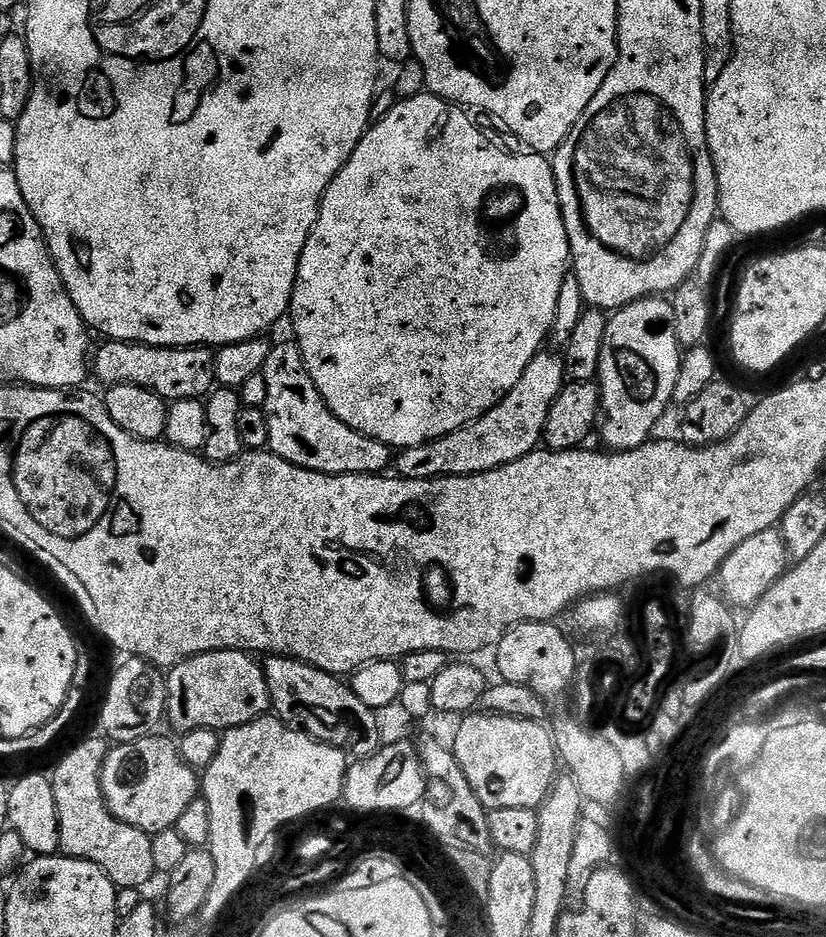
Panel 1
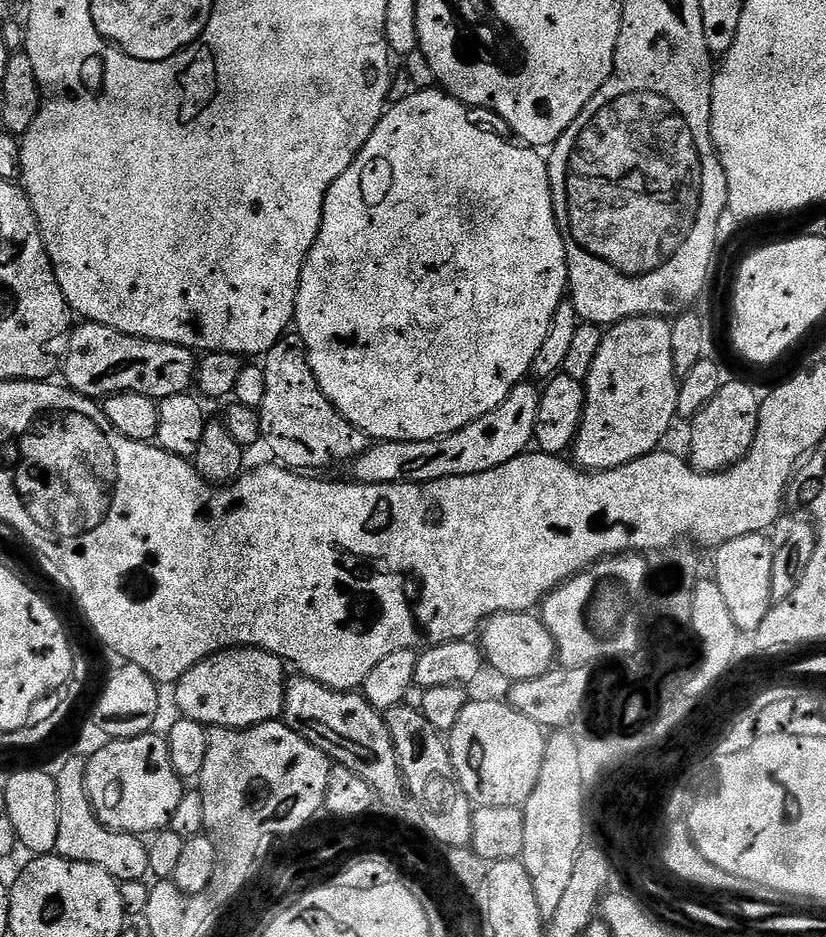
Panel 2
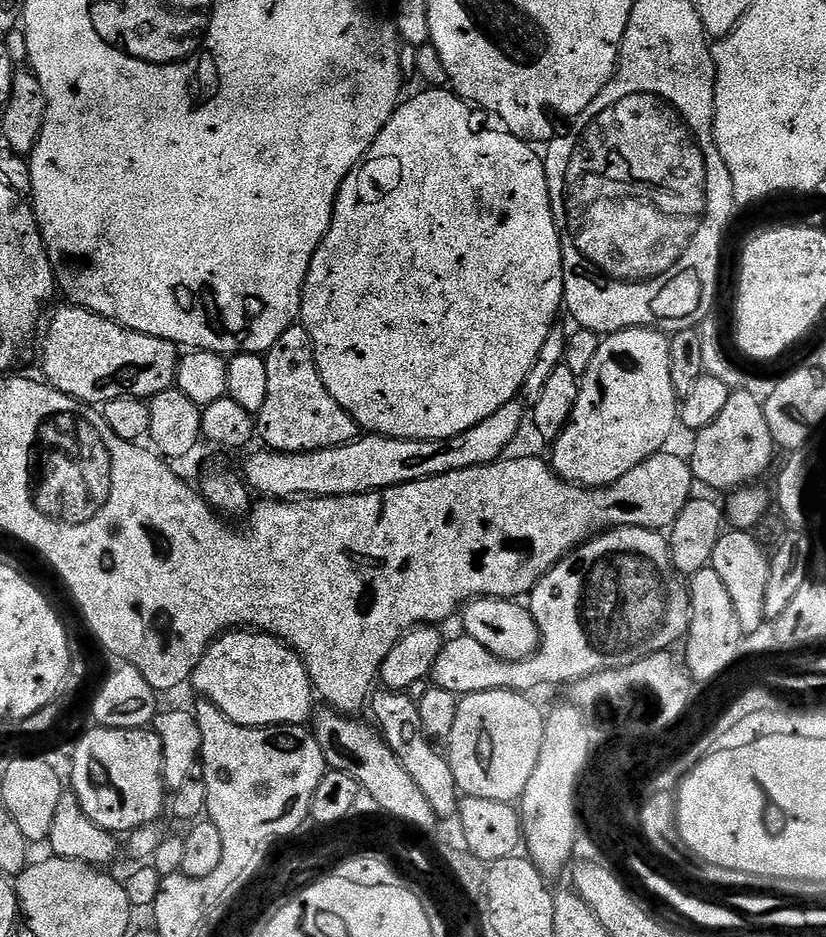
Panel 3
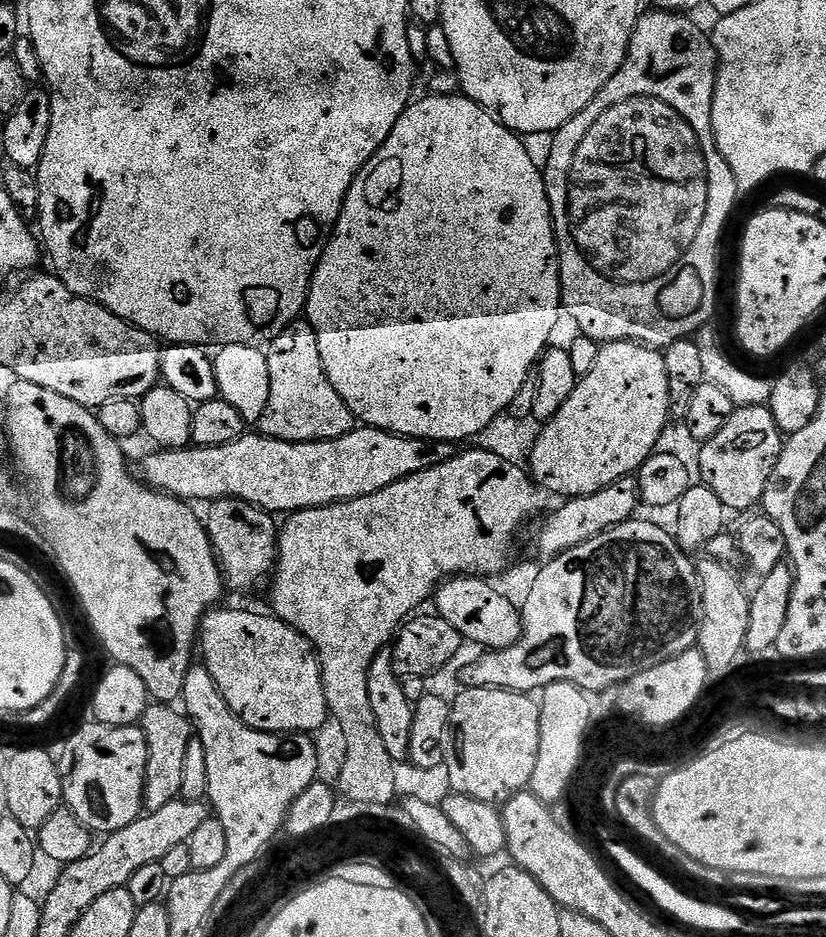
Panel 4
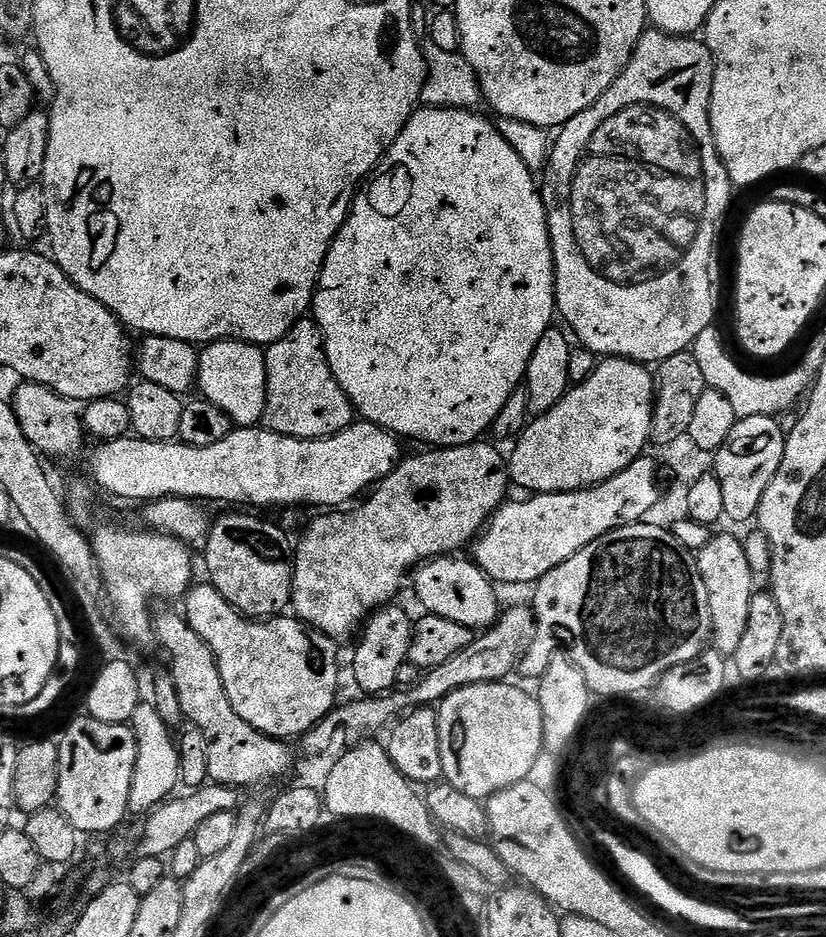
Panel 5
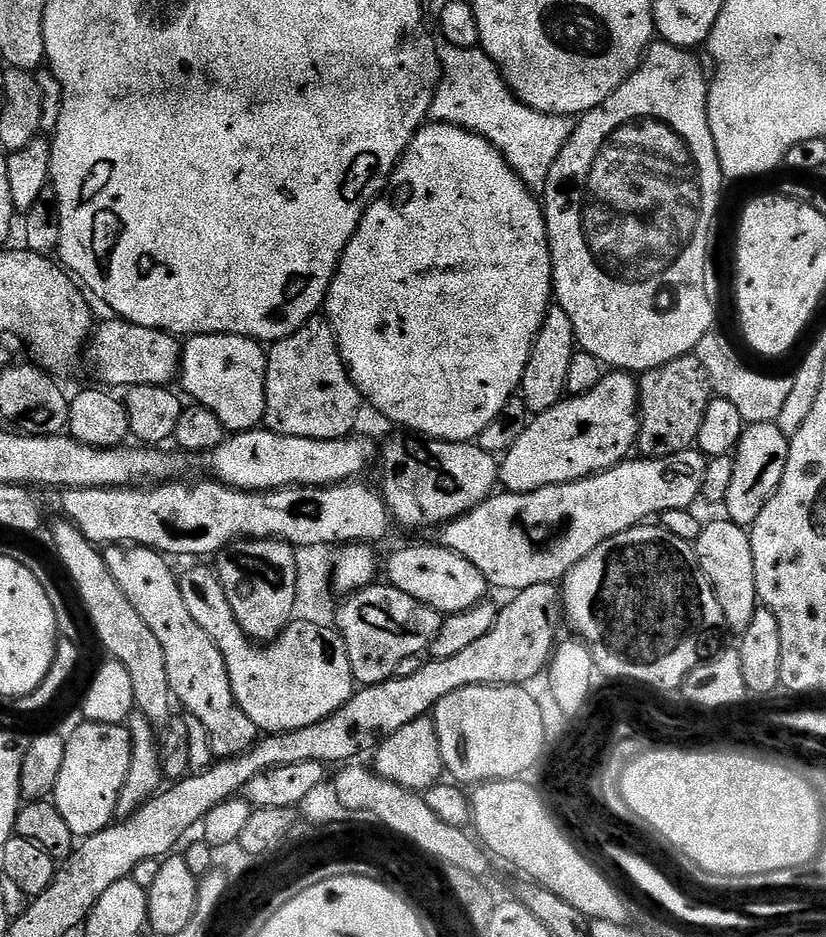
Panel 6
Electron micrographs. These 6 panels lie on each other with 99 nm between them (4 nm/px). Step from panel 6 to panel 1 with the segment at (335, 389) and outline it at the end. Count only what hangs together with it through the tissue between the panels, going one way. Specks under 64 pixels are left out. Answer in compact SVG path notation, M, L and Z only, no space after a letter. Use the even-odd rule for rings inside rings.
M273 343L262 375L266 378L263 409L266 426L270 426L268 448L275 456L327 476L374 476L387 473L393 467L393 449L346 426L326 406L322 394L318 394L318 386L314 386L314 378L306 370L299 344Z

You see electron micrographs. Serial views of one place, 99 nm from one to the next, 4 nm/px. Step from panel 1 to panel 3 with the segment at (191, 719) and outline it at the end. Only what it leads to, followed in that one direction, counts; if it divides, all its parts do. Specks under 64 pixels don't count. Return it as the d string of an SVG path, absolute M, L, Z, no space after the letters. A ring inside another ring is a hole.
M233 630L225 632L220 639L213 640L202 662L198 662L190 684L191 687L196 687L197 697L218 706L218 710L222 710L222 714L226 714L230 722L243 728L276 728L280 724L304 726L314 715L312 679L308 677L300 655L293 648L283 644L277 636L268 636L265 632Z

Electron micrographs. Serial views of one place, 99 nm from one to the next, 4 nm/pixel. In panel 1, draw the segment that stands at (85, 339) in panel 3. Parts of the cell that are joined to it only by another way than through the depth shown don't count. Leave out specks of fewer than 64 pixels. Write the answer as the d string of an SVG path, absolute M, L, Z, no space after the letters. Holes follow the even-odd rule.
M108 340L94 352L94 376L104 383L133 384L149 388L166 402L207 397L216 384L216 352L208 346L194 348L150 348L125 340Z

